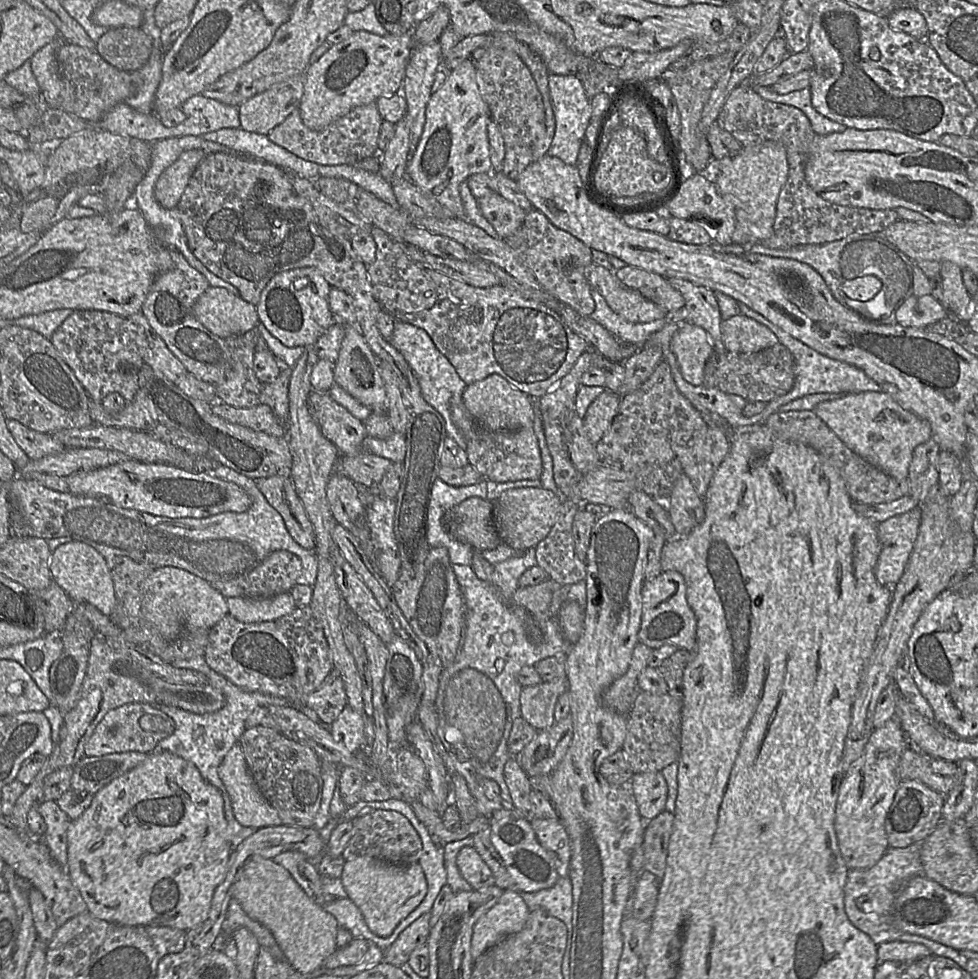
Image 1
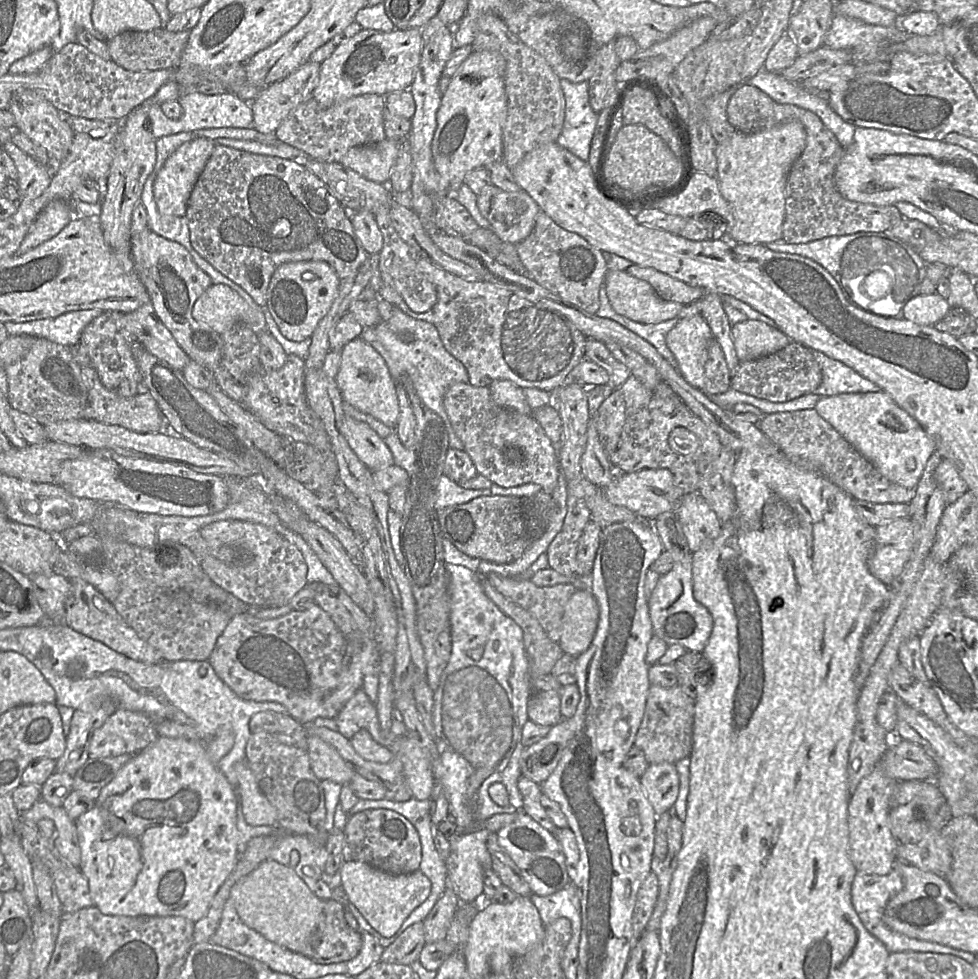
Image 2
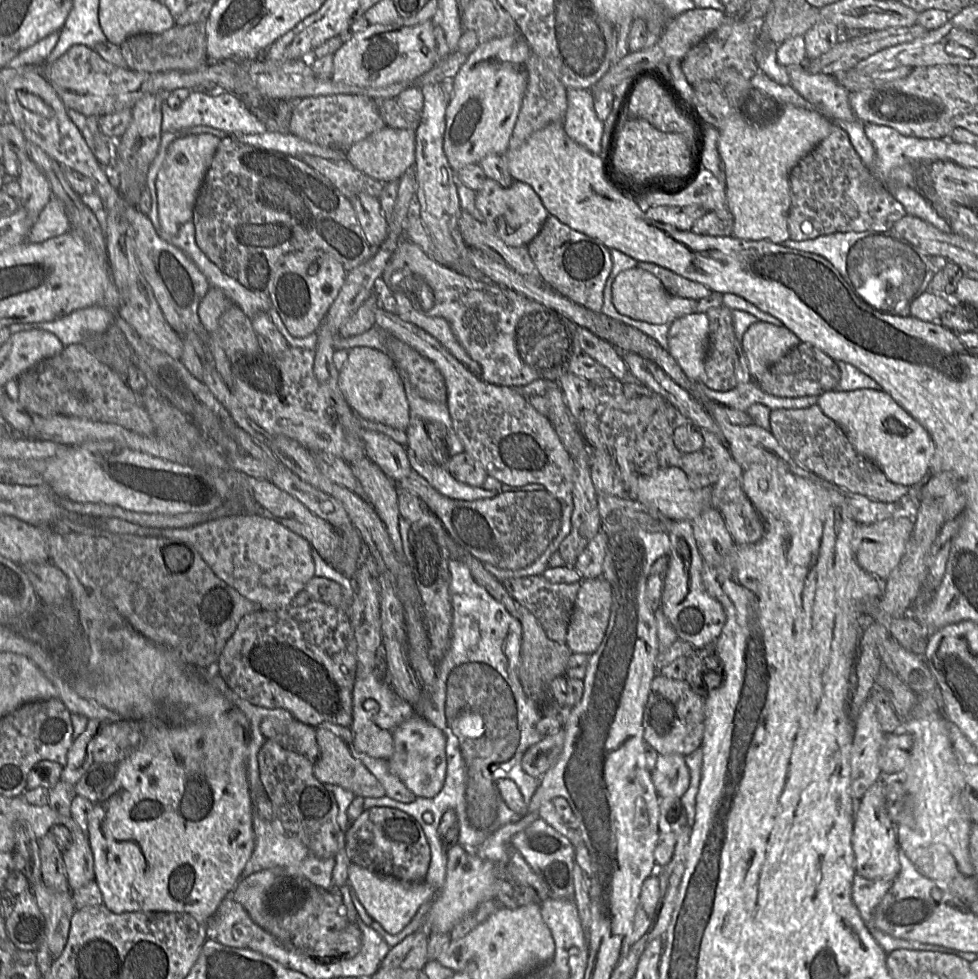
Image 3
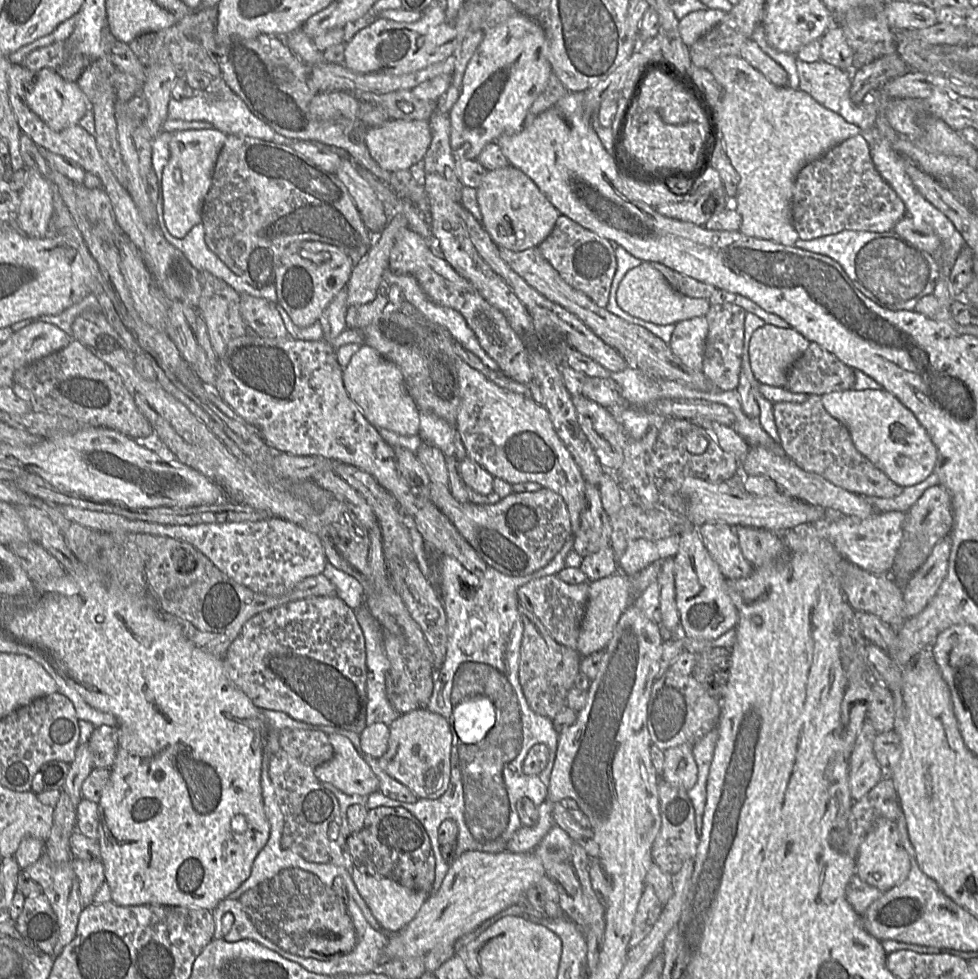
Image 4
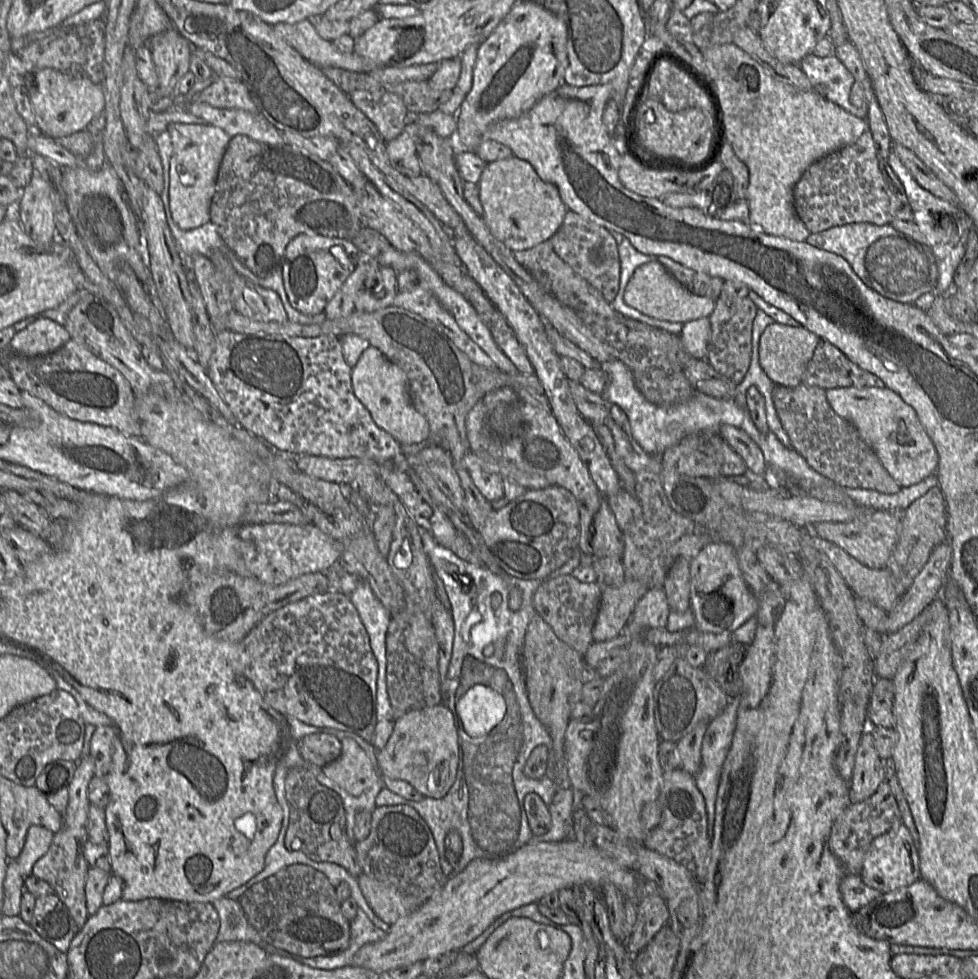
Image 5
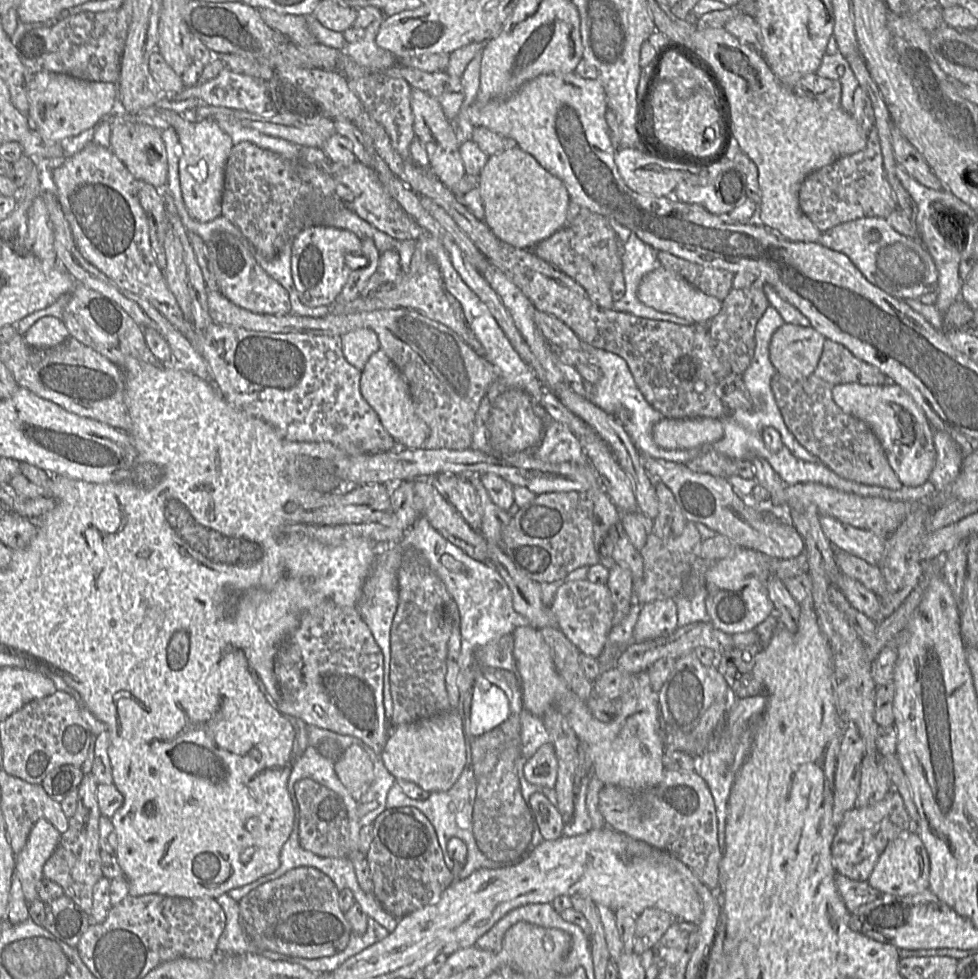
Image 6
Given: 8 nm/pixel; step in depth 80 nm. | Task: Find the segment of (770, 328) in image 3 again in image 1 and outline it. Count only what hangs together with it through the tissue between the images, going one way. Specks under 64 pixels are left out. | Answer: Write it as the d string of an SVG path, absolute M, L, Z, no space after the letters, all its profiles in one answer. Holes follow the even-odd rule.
M742 314L722 320L721 339L728 352L744 354L758 352L779 343L769 328Z

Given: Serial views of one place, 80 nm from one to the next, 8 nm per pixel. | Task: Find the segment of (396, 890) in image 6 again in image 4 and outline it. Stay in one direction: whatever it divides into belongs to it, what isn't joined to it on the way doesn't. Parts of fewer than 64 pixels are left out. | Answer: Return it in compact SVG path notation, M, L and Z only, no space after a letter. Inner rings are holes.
M380 806L368 810L363 828L351 833L346 842L354 866L360 871L431 894L435 880L431 841L423 824L405 808Z

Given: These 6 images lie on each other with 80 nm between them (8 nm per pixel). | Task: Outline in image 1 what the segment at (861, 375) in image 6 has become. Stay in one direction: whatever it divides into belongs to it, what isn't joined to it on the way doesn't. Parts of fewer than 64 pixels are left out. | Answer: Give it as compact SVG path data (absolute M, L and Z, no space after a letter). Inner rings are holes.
M782 344L749 354L726 352L723 356L718 356L715 388L739 396L747 402L769 402L788 393L794 382L793 357Z

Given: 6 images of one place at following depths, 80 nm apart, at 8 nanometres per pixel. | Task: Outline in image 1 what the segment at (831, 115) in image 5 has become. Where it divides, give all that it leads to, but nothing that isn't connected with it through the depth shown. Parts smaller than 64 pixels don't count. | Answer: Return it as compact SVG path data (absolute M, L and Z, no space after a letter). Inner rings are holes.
M766 141L742 146L740 153L734 157L712 158L707 168L698 173L713 181L722 194L732 199L736 208L734 243L750 247L774 234L777 201L789 174L787 152L783 145Z

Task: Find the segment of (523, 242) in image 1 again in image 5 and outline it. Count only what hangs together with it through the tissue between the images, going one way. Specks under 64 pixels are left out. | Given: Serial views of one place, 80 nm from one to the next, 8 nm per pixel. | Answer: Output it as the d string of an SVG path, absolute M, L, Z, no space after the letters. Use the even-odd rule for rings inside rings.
M567 211L561 227L550 238L553 250L573 271L602 293L609 303L618 292L620 268L617 243L610 231L572 211Z

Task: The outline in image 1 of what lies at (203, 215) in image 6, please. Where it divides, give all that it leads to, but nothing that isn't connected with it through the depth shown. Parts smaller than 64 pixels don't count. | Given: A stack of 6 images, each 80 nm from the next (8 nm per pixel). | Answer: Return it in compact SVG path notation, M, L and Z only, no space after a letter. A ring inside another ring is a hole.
M202 149L185 151L159 177L155 197L165 209L176 208L193 173L206 157Z

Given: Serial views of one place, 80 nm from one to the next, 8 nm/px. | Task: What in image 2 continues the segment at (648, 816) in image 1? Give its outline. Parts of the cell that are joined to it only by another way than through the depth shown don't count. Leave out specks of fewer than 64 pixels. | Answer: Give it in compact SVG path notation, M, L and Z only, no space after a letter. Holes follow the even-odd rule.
M651 764L640 777L641 785L657 817L672 809L677 800L680 778L675 764Z

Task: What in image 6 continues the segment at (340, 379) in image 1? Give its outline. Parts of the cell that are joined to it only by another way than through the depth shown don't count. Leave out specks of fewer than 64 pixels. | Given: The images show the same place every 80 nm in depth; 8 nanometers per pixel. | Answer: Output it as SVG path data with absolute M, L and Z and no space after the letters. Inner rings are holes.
M383 350L373 353L362 370L360 391L363 398L375 410L385 430L399 448L420 448L429 436L429 427L417 415L409 385L403 373Z

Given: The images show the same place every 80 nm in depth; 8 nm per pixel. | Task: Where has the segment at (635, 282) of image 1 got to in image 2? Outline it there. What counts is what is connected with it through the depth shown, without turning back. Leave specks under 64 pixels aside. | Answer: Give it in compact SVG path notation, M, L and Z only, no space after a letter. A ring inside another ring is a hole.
M633 264L625 270L629 275L647 281L663 300L687 305L700 300L705 290L689 285L651 267Z

